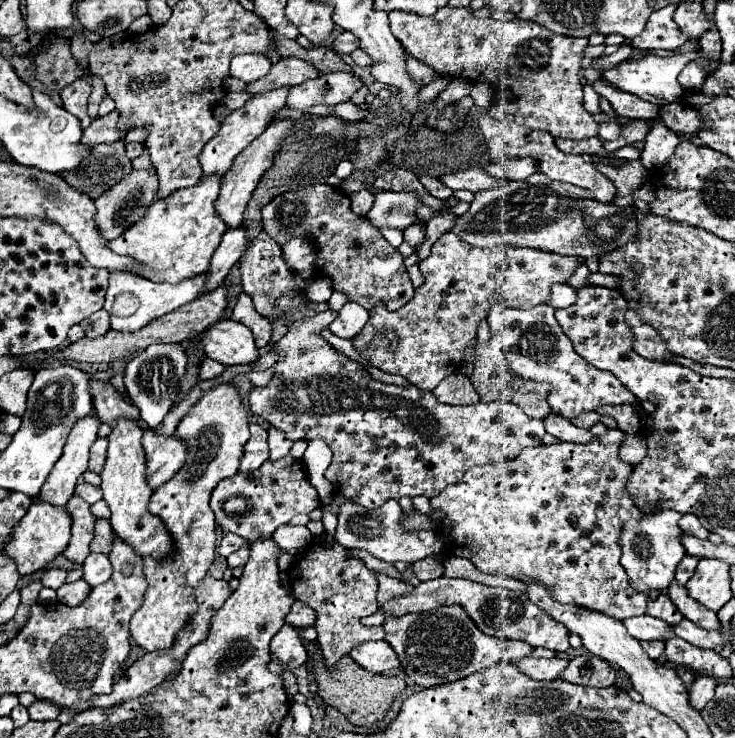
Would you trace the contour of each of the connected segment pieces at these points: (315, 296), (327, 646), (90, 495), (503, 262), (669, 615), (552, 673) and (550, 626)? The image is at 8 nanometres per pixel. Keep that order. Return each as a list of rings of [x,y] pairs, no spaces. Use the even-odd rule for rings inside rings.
[[[318,277],[314,279],[306,289],[304,295],[308,297],[308,301],[312,303],[322,303],[328,301],[332,295],[332,281],[328,281],[328,277]]]
[[[312,541],[306,549],[302,549],[294,561],[294,581],[292,591],[294,597],[302,603],[310,605],[318,619],[316,619],[316,631],[318,631],[318,643],[322,645],[326,665],[336,663],[344,653],[352,649],[352,645],[384,639],[382,627],[364,627],[360,623],[362,617],[368,617],[378,611],[376,591],[378,581],[376,575],[360,561],[356,559],[356,583],[340,583],[340,577],[334,577],[334,547],[330,545],[314,545],[322,541]]]
[[[88,483],[76,485],[76,491],[74,491],[74,495],[82,497],[82,499],[84,499],[86,503],[90,503],[90,505],[102,499],[102,491],[100,491],[98,487],[94,487],[94,485],[88,485]]]
[[[446,233],[440,237],[434,245],[430,255],[420,263],[420,271],[424,275],[424,285],[414,291],[414,297],[398,311],[388,311],[384,305],[378,305],[374,311],[370,311],[370,319],[366,327],[356,335],[352,341],[354,347],[370,359],[370,365],[382,369],[384,373],[394,373],[406,377],[412,385],[432,391],[444,377],[448,377],[454,367],[462,361],[462,353],[466,345],[476,337],[476,329],[482,317],[486,317],[488,309],[496,301],[506,301],[508,305],[540,305],[548,299],[548,289],[554,283],[566,283],[574,269],[578,267],[580,259],[566,257],[566,255],[554,255],[544,251],[534,251],[528,247],[474,247],[466,241],[460,241],[454,233]],[[392,329],[400,337],[400,345],[394,353],[388,353],[388,341],[378,331]]]
[[[660,593],[658,599],[654,601],[648,601],[646,605],[646,615],[650,617],[656,617],[656,619],[662,619],[666,623],[680,623],[684,617],[680,615],[680,611],[676,609],[676,605],[672,605],[672,601],[668,599],[666,593]]]
[[[524,657],[514,663],[516,669],[520,669],[522,675],[532,677],[534,681],[542,679],[556,679],[556,673],[564,671],[568,665],[568,659],[554,657],[554,659],[534,659],[534,657]]]
[[[438,577],[438,579],[422,581],[410,593],[390,599],[380,609],[382,609],[384,617],[388,619],[388,617],[402,617],[406,613],[422,613],[428,609],[436,609],[440,605],[452,605],[452,603],[464,607],[468,617],[486,635],[492,635],[498,639],[508,639],[508,641],[520,639],[520,641],[530,643],[532,647],[546,647],[546,649],[552,649],[558,653],[570,649],[568,629],[564,625],[560,625],[556,619],[548,617],[548,613],[544,613],[542,609],[536,609],[536,605],[532,605],[532,601],[528,601],[526,593],[510,591],[504,587],[486,587],[486,585],[468,581],[468,579]]]

